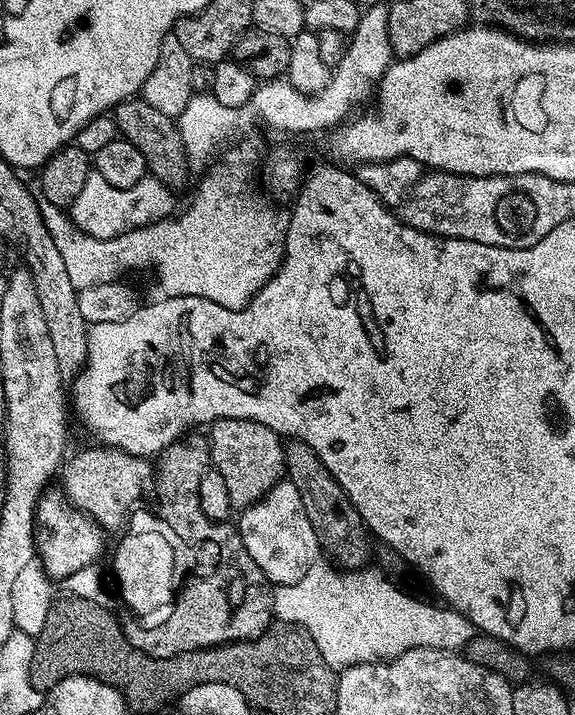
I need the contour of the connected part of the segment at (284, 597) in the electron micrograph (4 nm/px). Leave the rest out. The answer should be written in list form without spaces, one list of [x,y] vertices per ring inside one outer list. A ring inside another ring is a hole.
[[[317,562],[310,566],[310,570],[306,570],[306,574],[302,574],[302,578],[293,584],[281,584],[273,591],[272,594],[272,611],[277,621],[285,624],[298,624],[304,628],[314,638],[314,646],[318,646],[318,650],[322,650],[322,658],[326,658],[333,670],[343,670],[354,666],[355,664],[371,664],[381,660],[393,660],[398,654],[402,654],[411,648],[437,648],[442,646],[443,652],[460,652],[466,645],[472,641],[474,629],[471,622],[465,618],[460,612],[456,612],[453,608],[447,606],[439,606],[428,604],[427,599],[415,600],[410,598],[402,590],[398,590],[391,582],[385,578],[384,573],[372,566],[365,566],[359,570],[341,570],[328,562]]]

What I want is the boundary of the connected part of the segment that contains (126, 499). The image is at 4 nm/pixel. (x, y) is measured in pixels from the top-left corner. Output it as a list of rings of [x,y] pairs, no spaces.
[[[92,447],[96,448],[88,448],[77,456],[69,455],[63,461],[58,473],[58,484],[66,499],[88,519],[99,524],[105,533],[119,533],[125,527],[130,513],[139,505],[136,503],[140,495],[147,488],[149,491],[154,480],[154,468],[143,456],[135,456],[117,448]]]

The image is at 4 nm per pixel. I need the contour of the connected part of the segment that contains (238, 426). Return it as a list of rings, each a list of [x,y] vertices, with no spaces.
[[[226,418],[215,421],[210,431],[212,433],[206,436],[210,464],[215,472],[222,474],[233,509],[243,510],[264,499],[265,494],[285,475],[285,445],[274,430],[253,420]]]

